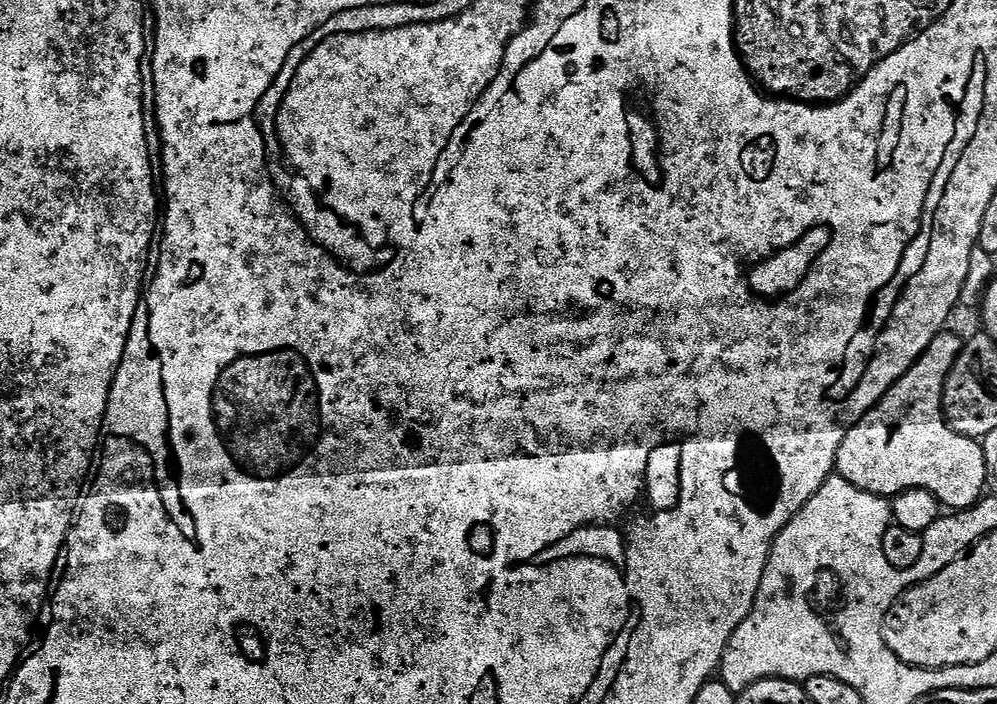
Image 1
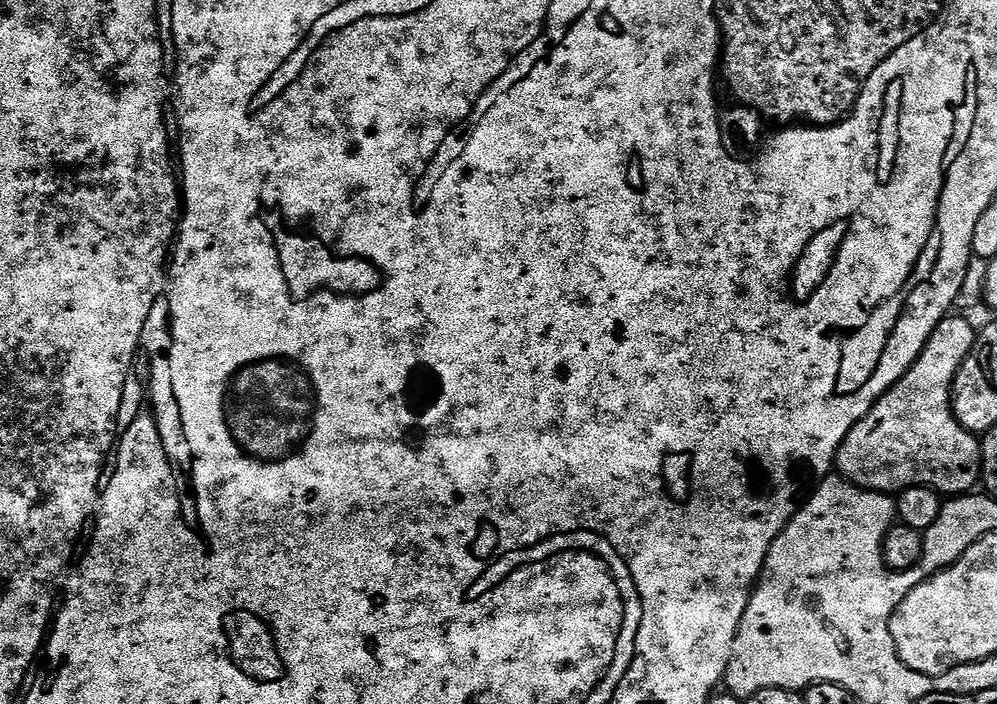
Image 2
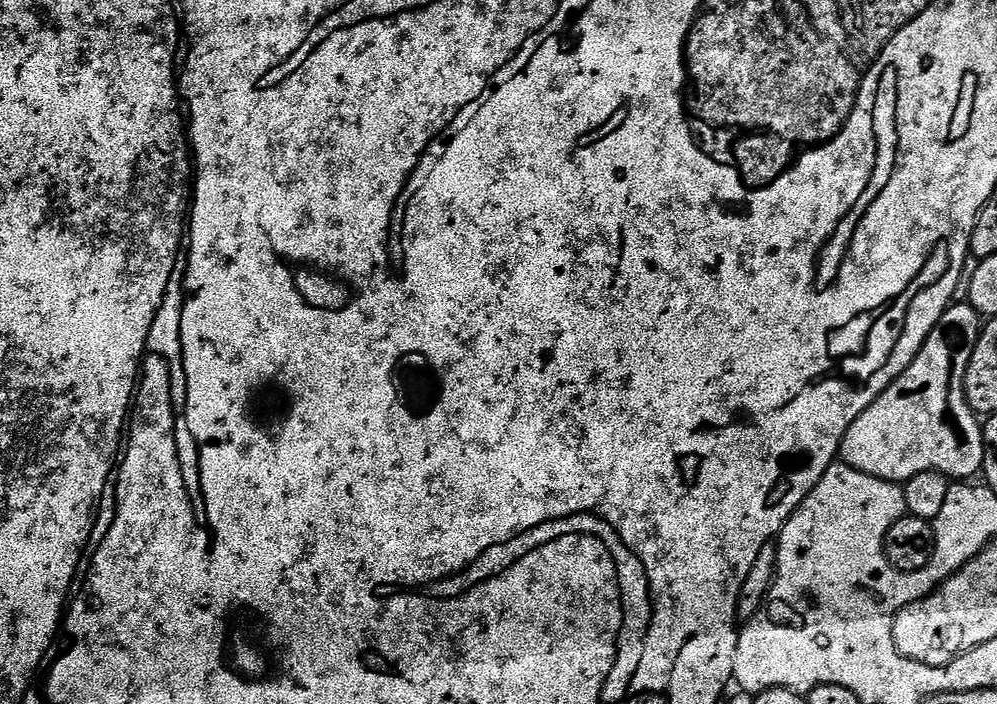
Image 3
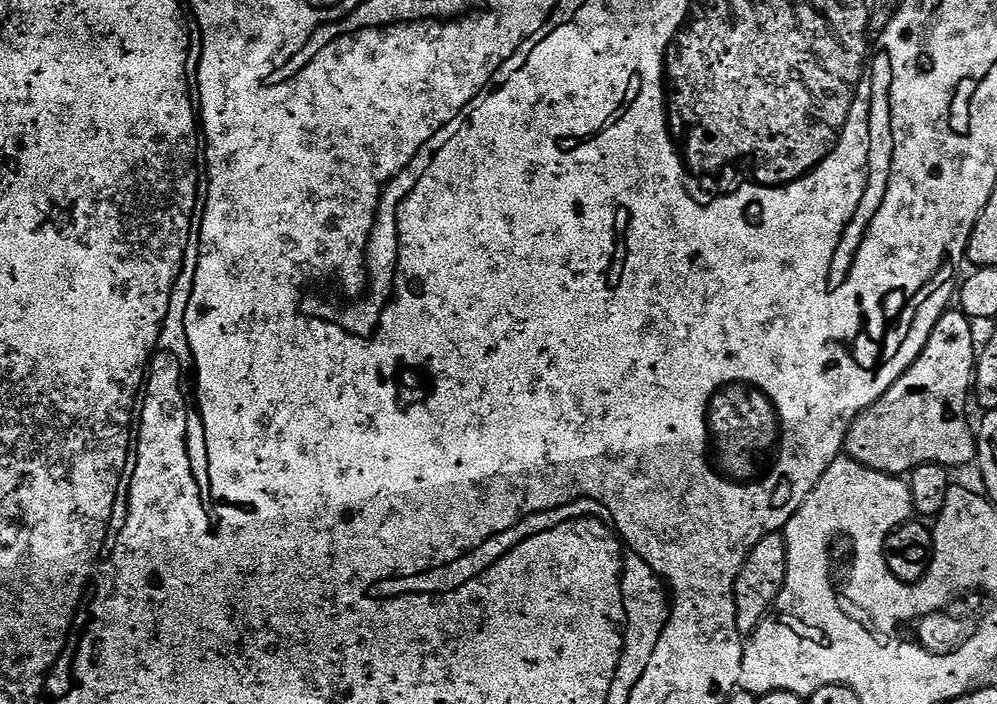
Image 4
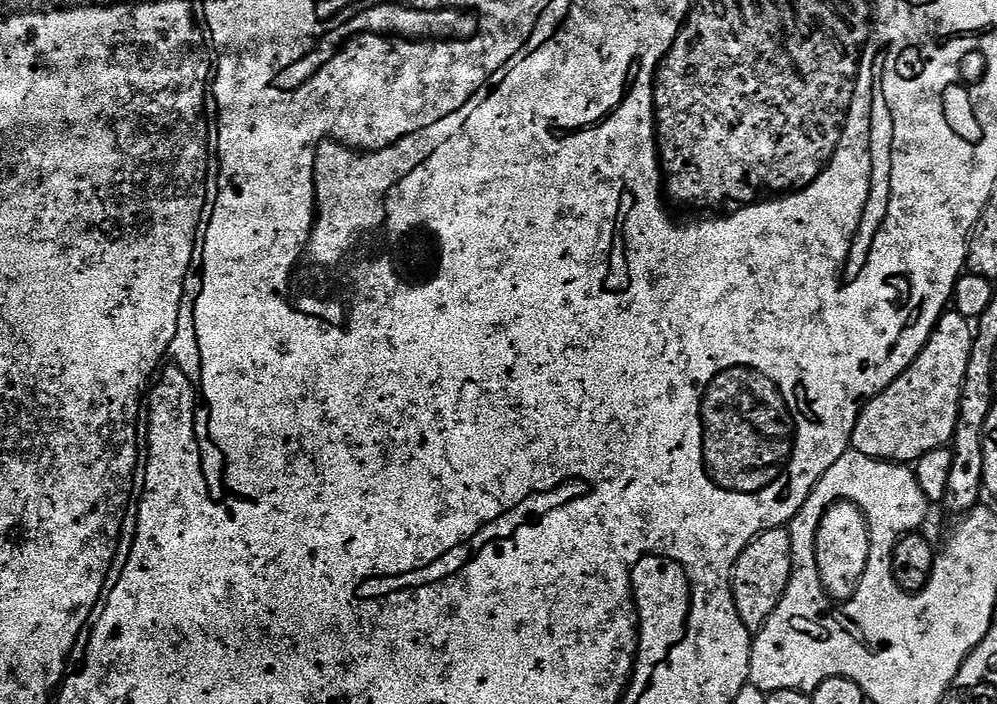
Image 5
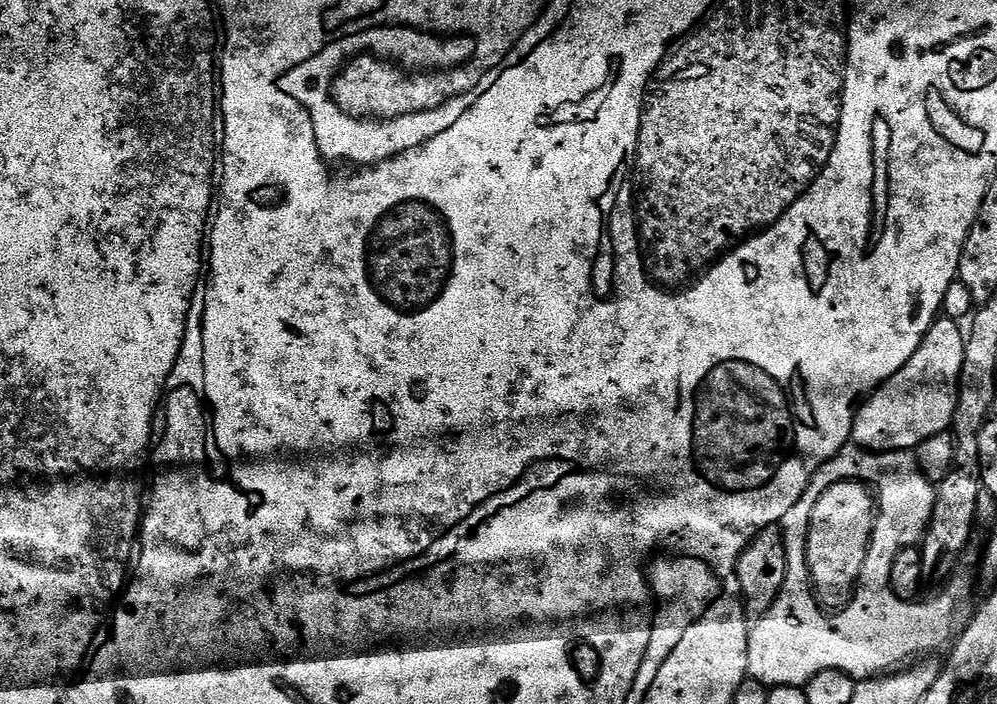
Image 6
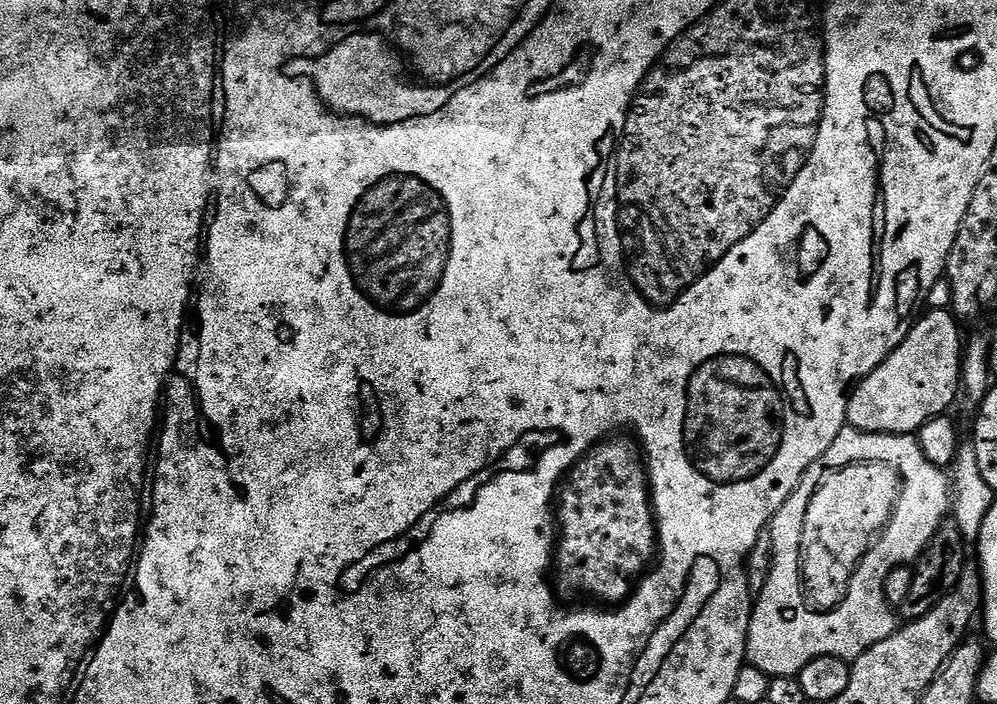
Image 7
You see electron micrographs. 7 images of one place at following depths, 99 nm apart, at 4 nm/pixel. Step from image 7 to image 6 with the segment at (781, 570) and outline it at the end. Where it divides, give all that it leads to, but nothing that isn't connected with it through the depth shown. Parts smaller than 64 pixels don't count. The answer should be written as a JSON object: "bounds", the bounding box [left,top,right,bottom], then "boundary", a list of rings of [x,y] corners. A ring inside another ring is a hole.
{"bounds":[748,446,972,686],"boundary":[[[852,446],[829,460],[816,473],[812,483],[804,491],[804,497],[784,515],[782,531],[786,550],[785,581],[782,582],[781,592],[770,606],[769,612],[751,625],[748,633],[748,676],[753,680],[761,680],[763,684],[769,686],[803,686],[810,682],[810,678],[814,678],[814,674],[822,670],[842,670],[859,682],[891,673],[917,658],[928,658],[936,654],[932,652],[943,653],[955,641],[969,615],[968,603],[972,600],[971,582],[966,577],[960,576],[961,574],[953,575],[952,579],[943,585],[942,590],[937,591],[940,593],[933,600],[920,598],[915,602],[898,599],[891,590],[890,582],[890,570],[894,566],[894,558],[898,558],[898,554],[904,548],[911,548],[923,541],[924,534],[932,523],[935,501],[936,488],[918,471],[915,459],[908,452],[869,452]],[[840,480],[861,480],[865,485],[870,486],[877,497],[884,496],[884,501],[881,499],[878,504],[876,526],[872,530],[872,546],[868,549],[868,563],[862,570],[852,601],[843,610],[828,615],[816,603],[813,589],[810,587],[808,523],[820,493]]]}

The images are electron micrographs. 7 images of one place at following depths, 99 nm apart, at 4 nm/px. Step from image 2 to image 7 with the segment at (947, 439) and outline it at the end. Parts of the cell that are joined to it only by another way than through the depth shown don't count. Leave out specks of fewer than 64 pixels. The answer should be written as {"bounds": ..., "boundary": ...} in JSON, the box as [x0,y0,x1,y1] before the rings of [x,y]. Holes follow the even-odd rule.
{"bounds":[848,310,965,436],"boundary":[[[932,310],[927,314],[925,320],[917,319],[911,325],[907,338],[887,360],[855,385],[848,397],[851,427],[860,432],[911,436],[931,420],[943,417],[956,396],[958,400],[962,392],[960,374],[965,350],[962,340],[960,344],[961,325],[948,310]]]}

